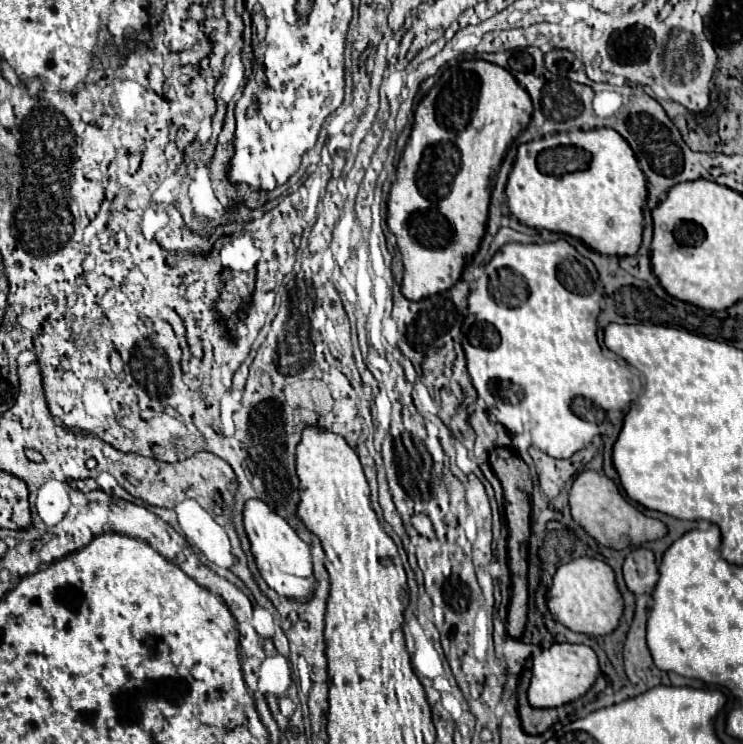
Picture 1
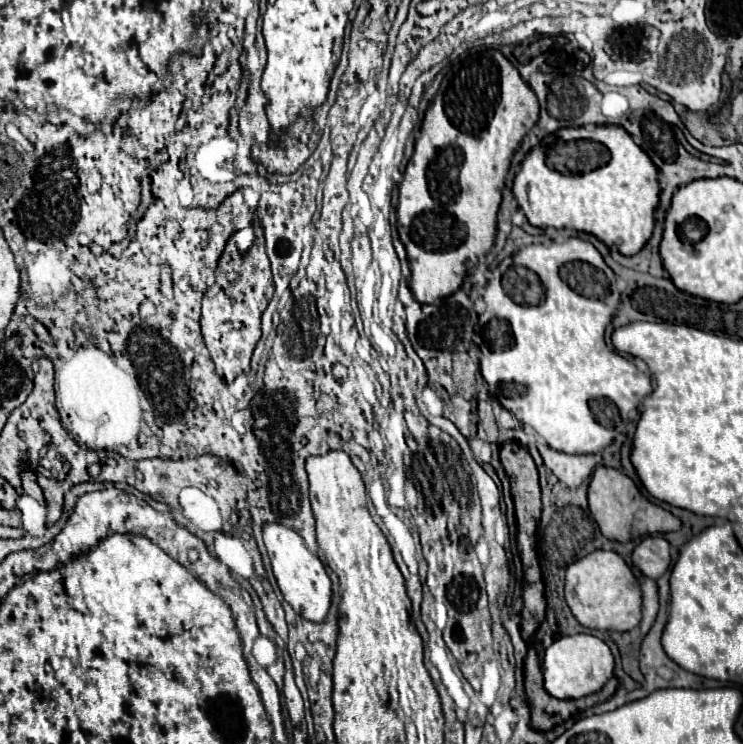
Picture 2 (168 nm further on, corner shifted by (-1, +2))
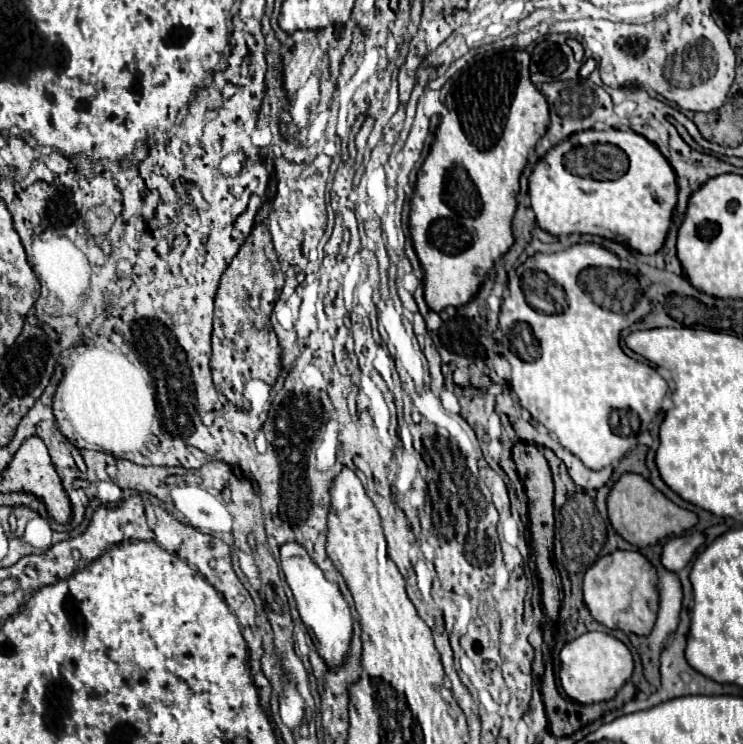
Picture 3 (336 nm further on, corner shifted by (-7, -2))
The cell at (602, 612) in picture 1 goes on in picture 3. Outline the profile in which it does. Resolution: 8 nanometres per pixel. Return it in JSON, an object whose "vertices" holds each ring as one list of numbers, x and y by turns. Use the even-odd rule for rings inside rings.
{"vertices":[[614,551,598,559,584,575,584,601,592,617,608,629,650,635,658,613,658,575,654,565,638,551]]}

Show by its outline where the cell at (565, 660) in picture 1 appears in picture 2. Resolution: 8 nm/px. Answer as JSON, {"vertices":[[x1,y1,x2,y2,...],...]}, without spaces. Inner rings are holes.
{"vertices":[[586,633,568,635,554,641,544,653,542,659,544,689,556,699,580,699,600,691,602,685,612,677,612,669,614,669,614,657,604,641]]}

